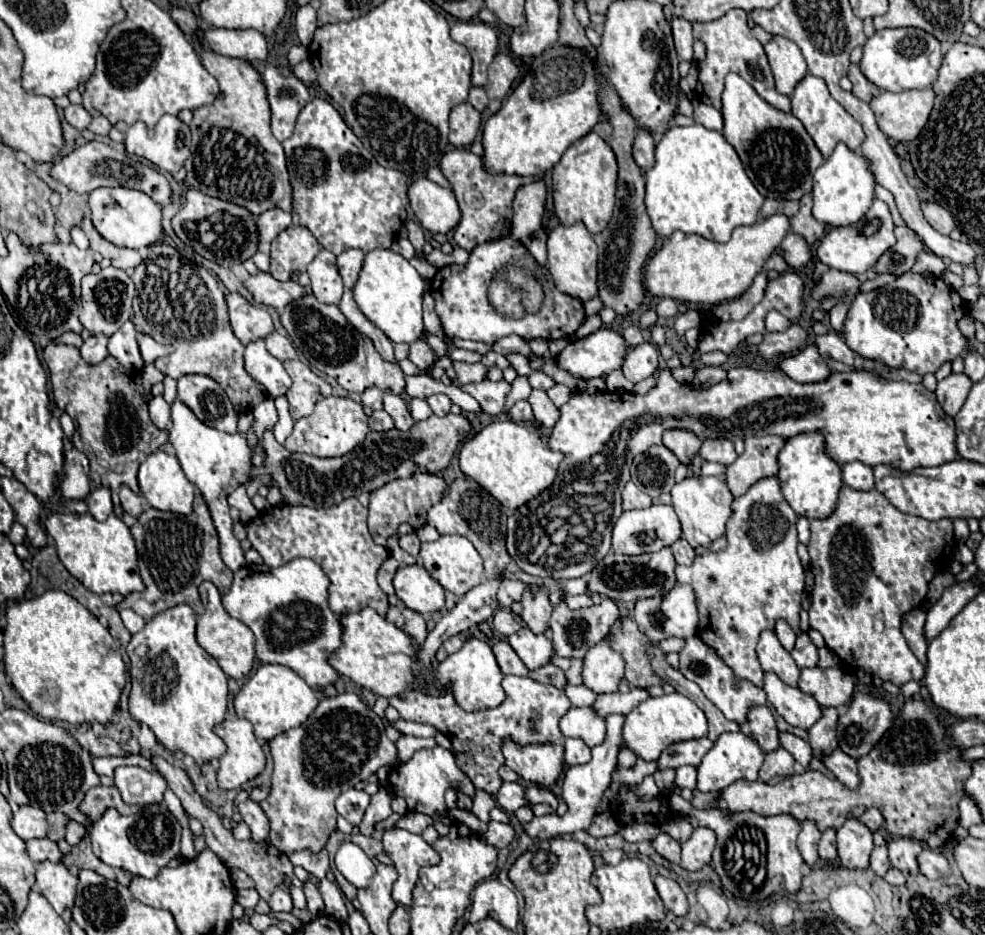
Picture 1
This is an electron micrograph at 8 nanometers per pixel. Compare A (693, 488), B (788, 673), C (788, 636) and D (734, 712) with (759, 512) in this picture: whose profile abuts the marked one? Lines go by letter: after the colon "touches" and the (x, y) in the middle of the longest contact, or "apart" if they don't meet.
A: touches (729, 517)
B: touches (756, 646)
C: touches (788, 623)
D: touches (726, 664)

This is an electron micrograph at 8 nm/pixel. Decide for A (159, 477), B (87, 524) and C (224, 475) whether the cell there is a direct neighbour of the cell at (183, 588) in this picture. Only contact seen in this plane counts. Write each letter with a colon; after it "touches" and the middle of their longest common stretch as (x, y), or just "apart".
A: touches (176, 512)
B: touches (137, 564)
C: touches (216, 531)

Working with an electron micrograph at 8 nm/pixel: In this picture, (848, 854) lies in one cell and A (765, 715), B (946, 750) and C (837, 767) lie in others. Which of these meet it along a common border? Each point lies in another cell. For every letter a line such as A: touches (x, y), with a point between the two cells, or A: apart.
A: apart
B: touches (847, 819)
C: apart

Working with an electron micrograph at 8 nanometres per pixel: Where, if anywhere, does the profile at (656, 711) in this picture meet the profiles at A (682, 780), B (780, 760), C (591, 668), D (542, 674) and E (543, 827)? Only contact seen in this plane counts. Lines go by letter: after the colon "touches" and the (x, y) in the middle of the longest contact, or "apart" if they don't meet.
A: apart
B: apart
C: apart
D: apart
E: touches (621, 730)

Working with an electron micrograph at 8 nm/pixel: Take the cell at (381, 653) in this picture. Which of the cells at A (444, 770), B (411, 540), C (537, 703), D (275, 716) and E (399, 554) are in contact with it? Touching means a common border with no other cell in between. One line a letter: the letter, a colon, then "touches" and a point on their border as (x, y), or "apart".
A: apart
B: apart
C: touches (421, 692)
D: apart
E: apart

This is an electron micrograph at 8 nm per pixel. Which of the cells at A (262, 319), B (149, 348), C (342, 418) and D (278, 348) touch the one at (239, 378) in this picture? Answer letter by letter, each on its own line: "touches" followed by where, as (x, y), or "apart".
A: touches (230, 322)
B: touches (166, 354)
C: apart
D: apart

